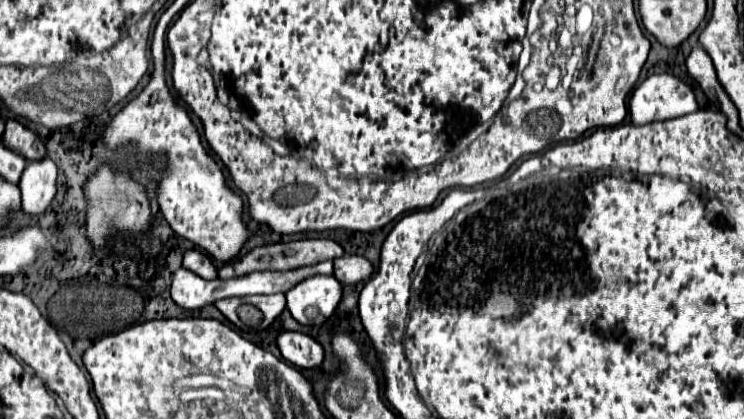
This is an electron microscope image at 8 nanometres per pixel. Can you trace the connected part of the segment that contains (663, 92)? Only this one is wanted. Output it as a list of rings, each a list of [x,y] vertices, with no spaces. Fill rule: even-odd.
[[[668,73],[644,79],[630,99],[632,123],[644,125],[694,113],[698,109],[692,89],[678,77]]]

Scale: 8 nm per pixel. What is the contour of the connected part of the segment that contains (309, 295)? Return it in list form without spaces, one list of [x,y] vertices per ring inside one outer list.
[[[312,275],[286,291],[286,307],[302,325],[320,325],[336,309],[342,285],[334,275]]]

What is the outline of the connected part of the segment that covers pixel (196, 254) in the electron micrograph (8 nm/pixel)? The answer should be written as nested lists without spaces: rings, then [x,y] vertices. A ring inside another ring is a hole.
[[[188,249],[188,251],[184,253],[182,265],[184,265],[186,269],[194,271],[196,275],[204,277],[204,279],[216,279],[216,277],[218,277],[218,275],[216,275],[216,265],[214,265],[214,261],[212,261],[206,253],[202,253],[202,251],[198,251],[198,249]]]

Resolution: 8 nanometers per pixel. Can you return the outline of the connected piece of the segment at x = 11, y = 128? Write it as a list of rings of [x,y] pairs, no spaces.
[[[16,119],[6,121],[4,139],[6,139],[6,143],[10,143],[10,147],[14,147],[16,151],[22,151],[22,155],[26,155],[28,161],[42,159],[46,155],[46,147],[44,147],[42,139],[38,137],[38,133],[28,129],[26,125],[22,125]]]

